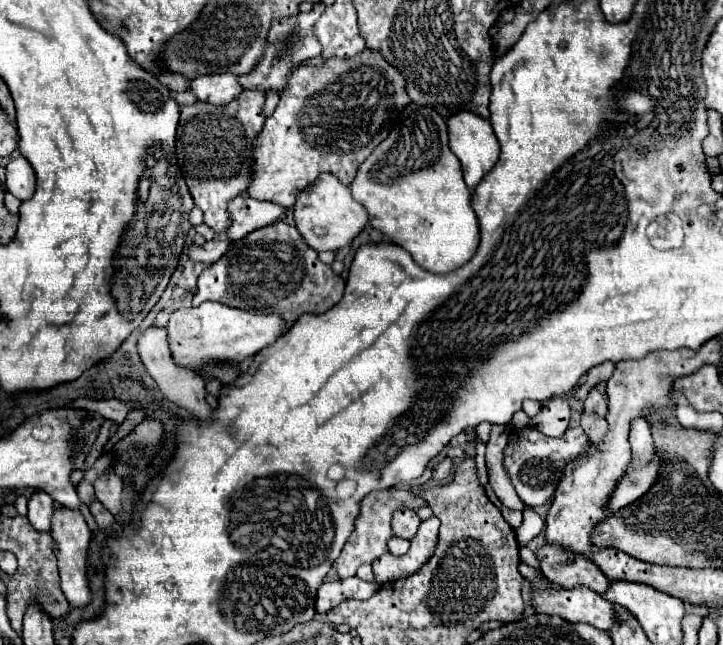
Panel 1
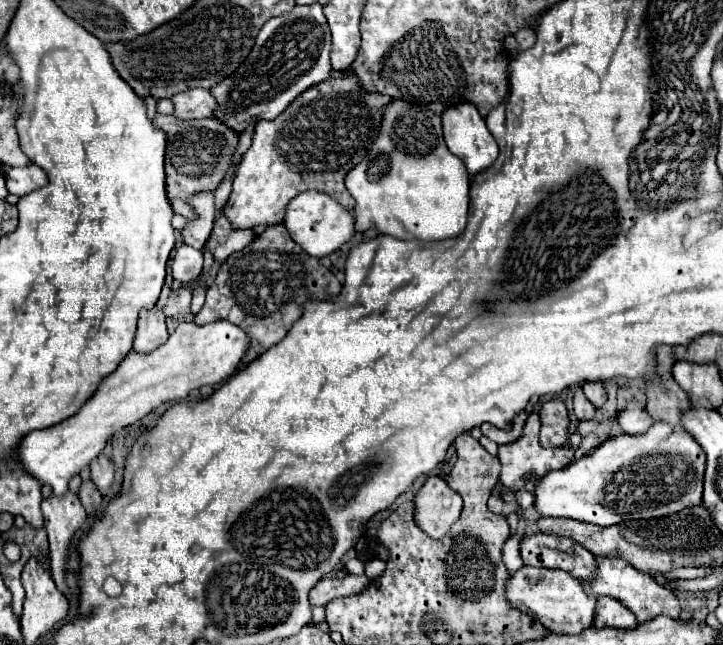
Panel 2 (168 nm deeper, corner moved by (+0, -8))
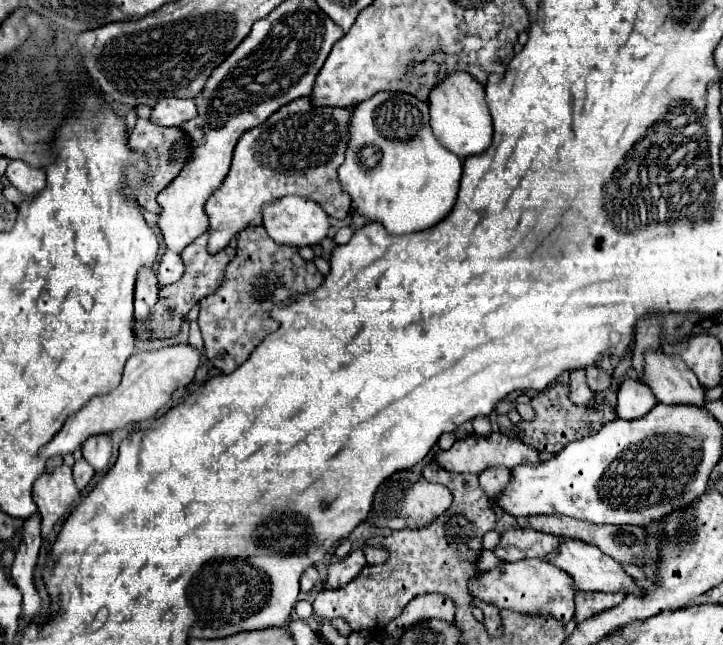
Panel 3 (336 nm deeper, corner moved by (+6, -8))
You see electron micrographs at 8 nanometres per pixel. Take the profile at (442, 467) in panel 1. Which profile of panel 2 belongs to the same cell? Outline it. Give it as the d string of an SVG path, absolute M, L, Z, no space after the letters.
M428 477L414 495L414 521L430 537L444 537L460 511L462 497L442 477Z

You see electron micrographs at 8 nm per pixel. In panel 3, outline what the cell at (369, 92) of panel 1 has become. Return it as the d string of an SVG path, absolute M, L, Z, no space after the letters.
M304 97L272 113L260 127L248 129L238 139L228 177L204 207L210 217L208 251L216 253L242 229L262 225L264 205L286 195L312 199L330 217L346 219L352 205L340 191L338 167L344 163L352 111L354 107L314 107L312 99Z

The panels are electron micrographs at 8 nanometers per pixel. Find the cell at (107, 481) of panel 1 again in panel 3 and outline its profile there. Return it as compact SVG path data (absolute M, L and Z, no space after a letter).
M108 435L90 437L82 445L82 455L94 467L94 471L104 471L108 467L110 453L112 453L112 441L110 441Z

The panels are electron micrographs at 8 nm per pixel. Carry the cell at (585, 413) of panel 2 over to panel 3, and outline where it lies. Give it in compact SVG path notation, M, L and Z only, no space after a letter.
M572 371L570 373L570 399L578 405L586 405L594 397L592 391L588 391L584 371Z

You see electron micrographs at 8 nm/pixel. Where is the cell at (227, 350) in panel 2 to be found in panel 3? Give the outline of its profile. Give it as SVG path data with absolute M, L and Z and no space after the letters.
M178 343L178 345L170 345L170 347L162 347L162 349L154 349L154 351L142 351L142 353L132 355L124 365L120 385L106 395L92 397L78 413L70 415L66 419L64 427L44 447L40 447L38 457L48 461L52 457L70 455L76 449L80 449L86 443L86 439L90 439L90 437L110 435L116 429L124 429L126 425L140 423L144 419L154 417L156 411L172 399L172 393L178 387L186 387L192 383L196 371L206 361L208 359L204 359L200 349L190 343Z

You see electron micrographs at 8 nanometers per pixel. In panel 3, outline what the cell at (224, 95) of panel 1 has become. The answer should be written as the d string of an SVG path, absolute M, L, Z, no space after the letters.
M166 97L160 99L160 103L152 109L150 121L156 125L166 127L178 127L184 121L196 117L196 103L194 99L178 99L178 97Z

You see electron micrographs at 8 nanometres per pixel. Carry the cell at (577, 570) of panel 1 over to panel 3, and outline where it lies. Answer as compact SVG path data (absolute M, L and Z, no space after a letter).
M508 529L500 537L500 545L494 553L502 561L516 561L526 557L542 557L556 553L560 547L560 537L548 535L544 531L534 529Z

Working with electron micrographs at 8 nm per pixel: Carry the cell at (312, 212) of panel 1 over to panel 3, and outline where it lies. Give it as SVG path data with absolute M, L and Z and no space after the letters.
M284 197L264 207L264 227L276 243L300 249L300 247L320 245L328 237L332 225L328 213L318 203L304 197Z

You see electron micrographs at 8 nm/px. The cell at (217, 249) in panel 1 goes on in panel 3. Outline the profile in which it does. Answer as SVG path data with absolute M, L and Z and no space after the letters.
M166 251L160 261L160 267L158 267L158 283L170 285L170 283L176 283L182 275L184 275L184 261L182 261L180 253Z

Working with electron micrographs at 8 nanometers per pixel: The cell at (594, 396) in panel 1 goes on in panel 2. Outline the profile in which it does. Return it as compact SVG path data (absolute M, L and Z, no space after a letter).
M590 381L590 383L584 383L582 389L584 389L586 397L590 399L590 403L592 403L594 407L602 407L602 405L604 405L604 401L606 401L604 383L600 383L600 381Z

